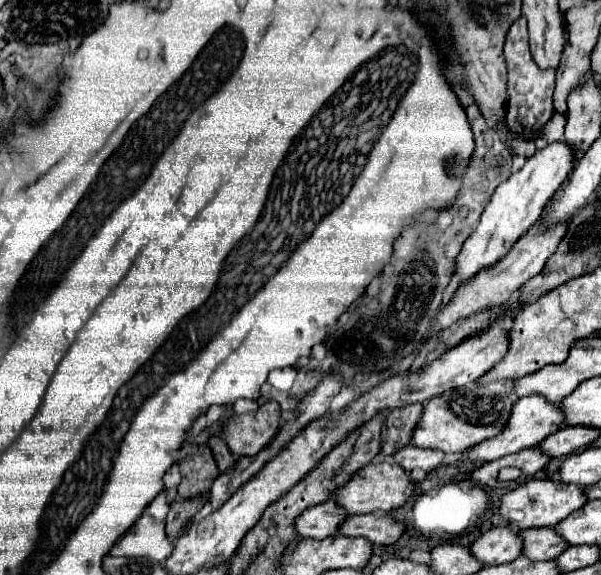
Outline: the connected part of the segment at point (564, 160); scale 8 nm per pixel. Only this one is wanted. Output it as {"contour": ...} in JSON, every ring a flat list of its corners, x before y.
{"contour":[[551,142,549,146,537,150,531,158,527,158,525,166,519,172,513,172,505,182,497,186,489,204,485,206,485,212,481,214,475,232,467,238,461,254,457,256,455,274,459,274,461,282,469,280,483,268,493,266,499,258,509,252,509,248,521,238,521,234,525,234,525,230,529,230,529,226,539,220,545,202,555,194,569,170,573,170,569,146,565,146,565,142]]}

